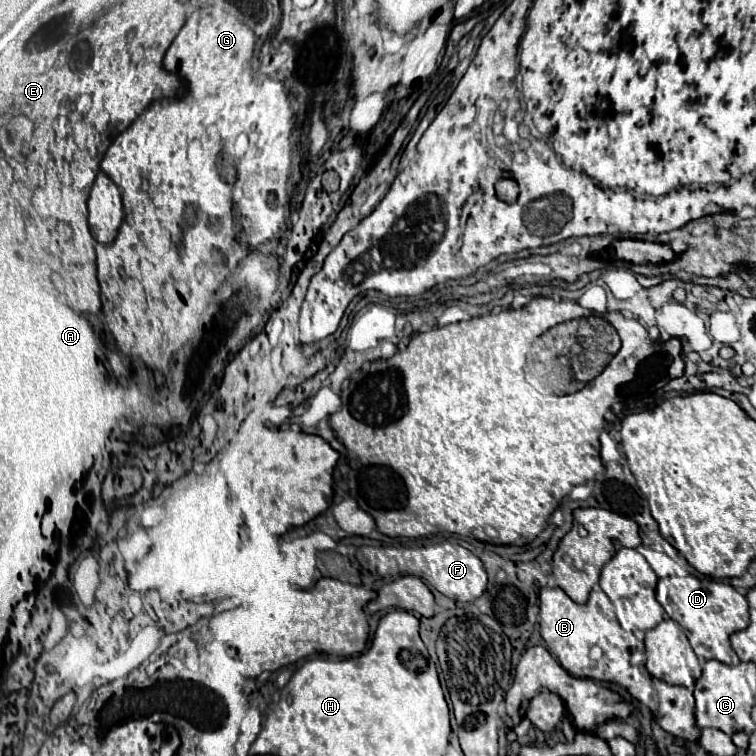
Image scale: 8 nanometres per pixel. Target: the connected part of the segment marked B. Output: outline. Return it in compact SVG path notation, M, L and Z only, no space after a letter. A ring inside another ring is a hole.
M542 588L540 590L540 634L548 644L552 656L558 658L564 670L568 670L576 678L590 678L594 682L614 682L630 692L630 696L644 706L648 706L654 714L654 720L668 734L698 742L700 728L696 728L694 720L694 696L692 690L684 686L672 686L668 682L648 674L644 666L644 646L632 632L620 628L616 620L616 612L612 602L602 590L592 590L590 600L586 604L576 604L566 596L562 588ZM600 646L604 650L602 660L590 660L590 648Z

